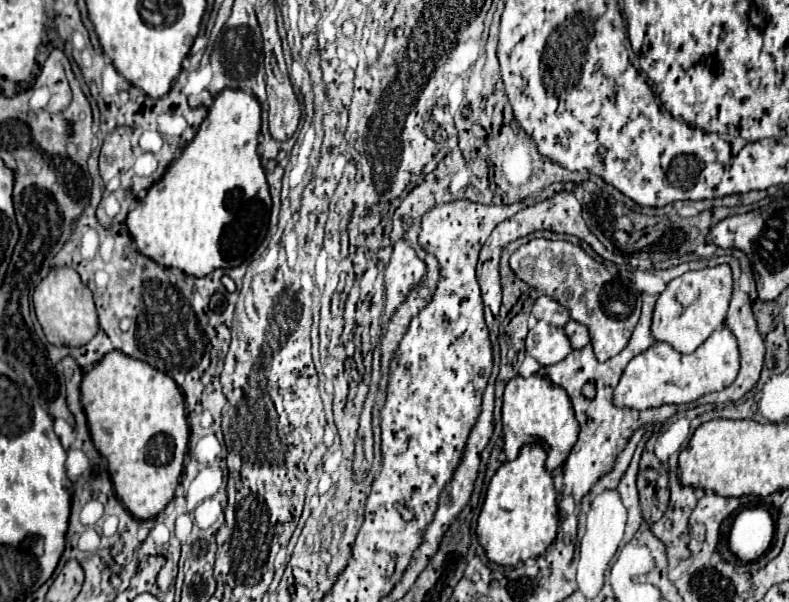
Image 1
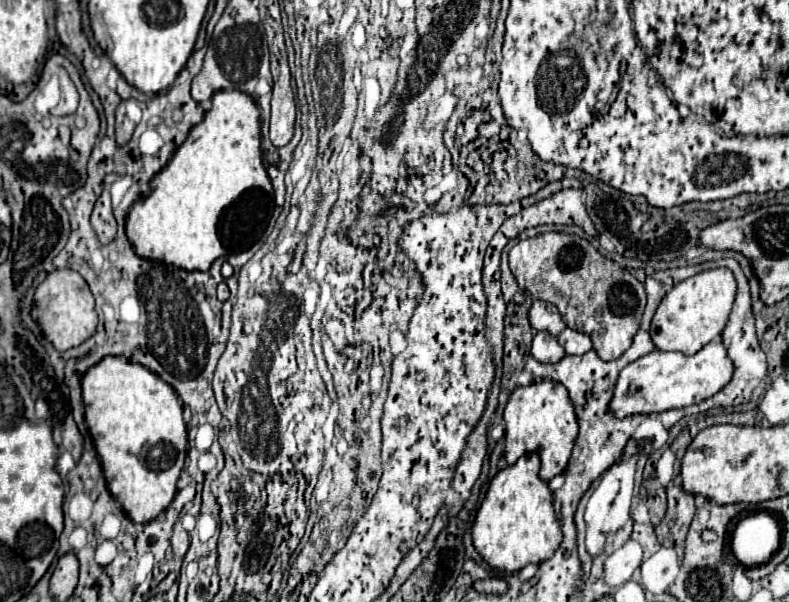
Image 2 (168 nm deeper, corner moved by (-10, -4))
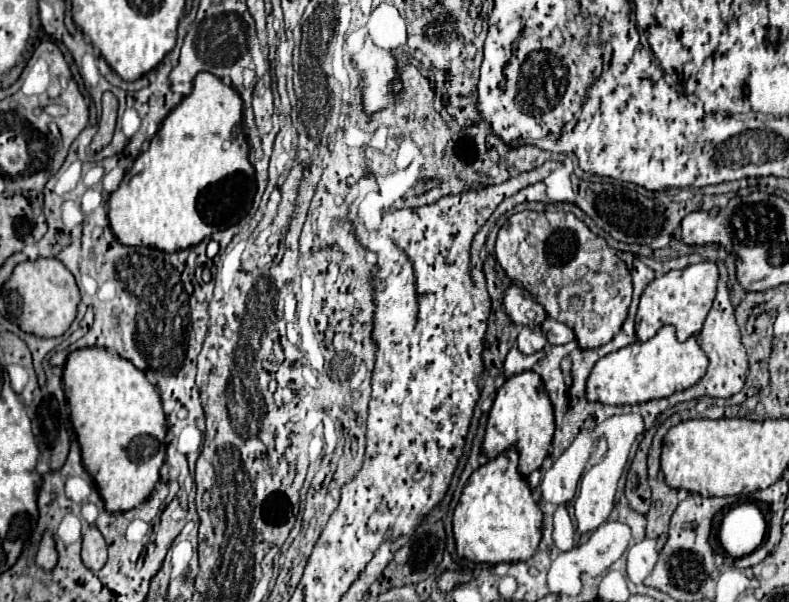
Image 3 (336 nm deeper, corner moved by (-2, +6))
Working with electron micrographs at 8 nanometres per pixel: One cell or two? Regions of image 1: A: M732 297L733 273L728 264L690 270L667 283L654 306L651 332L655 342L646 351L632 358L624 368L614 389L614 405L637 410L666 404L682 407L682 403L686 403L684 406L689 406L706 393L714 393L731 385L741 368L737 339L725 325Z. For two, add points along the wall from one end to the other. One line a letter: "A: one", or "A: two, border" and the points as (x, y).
A: two, border (724, 324), (718, 326), (688, 353), (680, 352), (662, 340), (655, 341)

